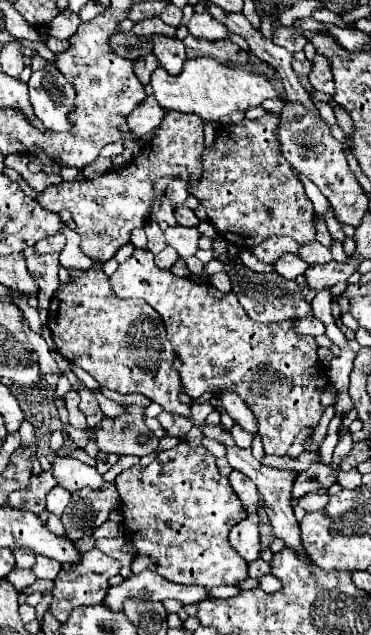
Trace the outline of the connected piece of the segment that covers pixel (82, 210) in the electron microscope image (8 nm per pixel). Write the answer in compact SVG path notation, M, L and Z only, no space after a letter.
M167 112L155 138L145 144L141 148L141 152L119 172L107 172L95 180L85 180L85 182L61 182L57 186L49 186L45 188L39 196L35 196L35 200L39 202L41 208L59 214L61 210L69 210L73 222L77 224L75 232L81 236L81 250L83 254L87 254L93 260L99 260L101 264L105 264L109 258L115 256L115 252L129 242L129 232L133 228L145 226L145 222L151 216L151 200L153 198L161 198L165 194L167 184L173 178L181 178L183 182L197 182L197 178L201 176L201 154L203 154L205 146L203 146L203 120L197 118L197 114L177 114Z

